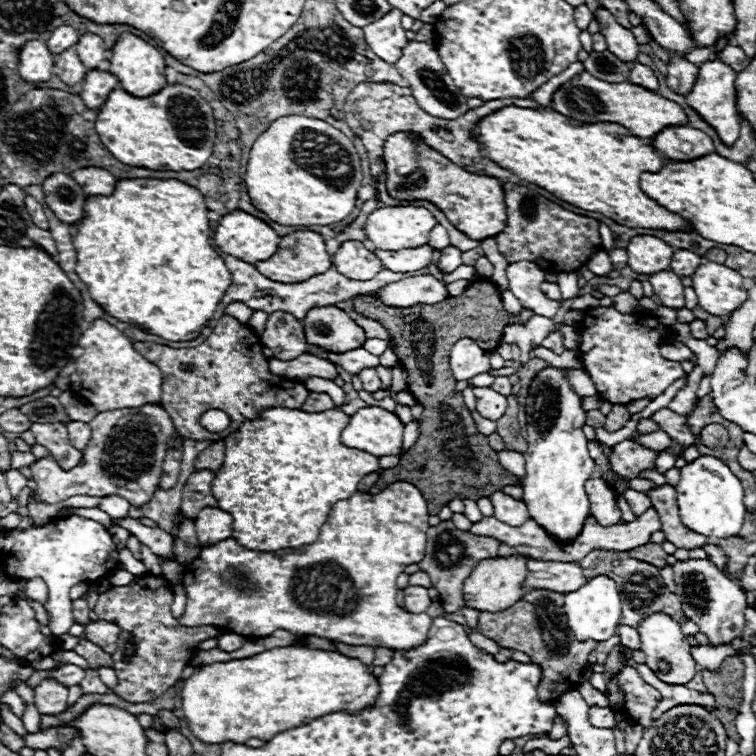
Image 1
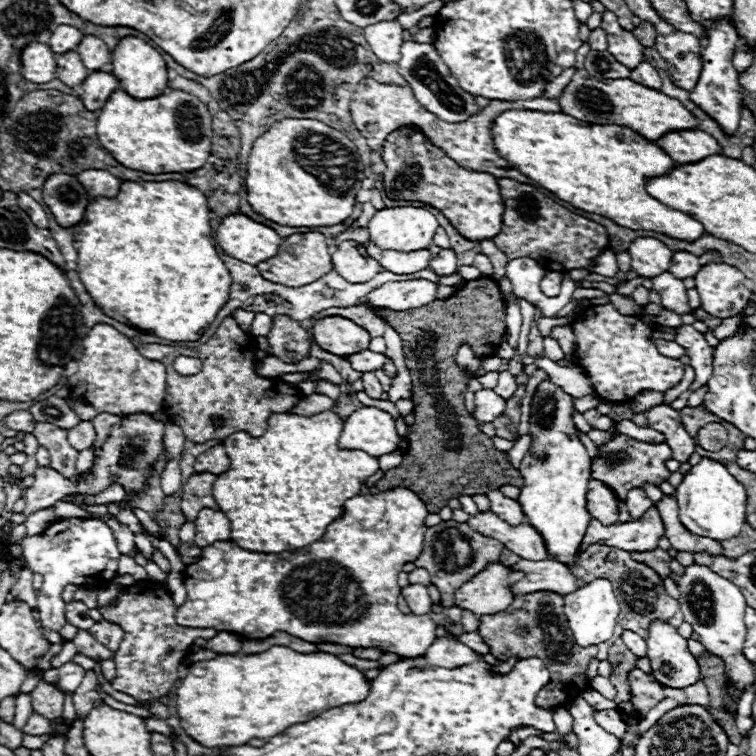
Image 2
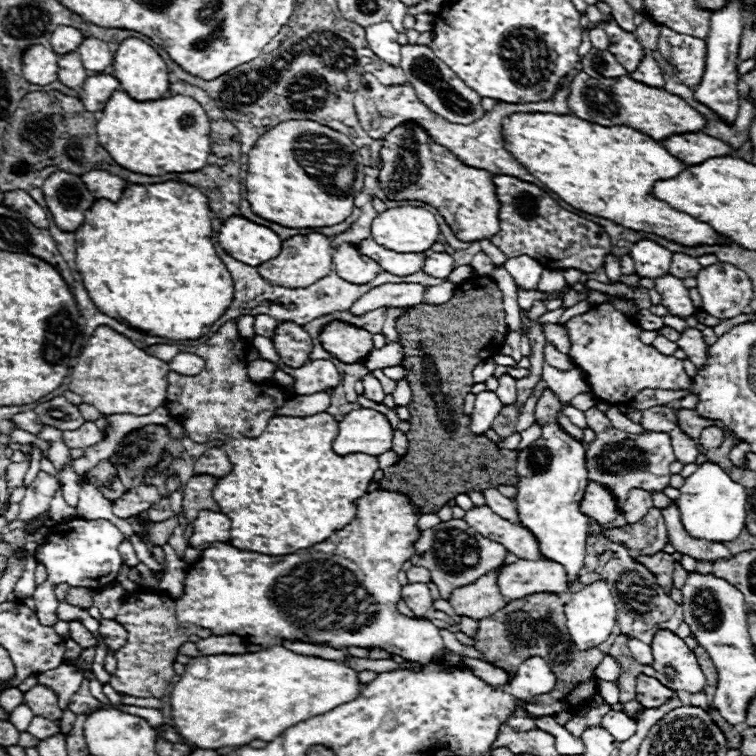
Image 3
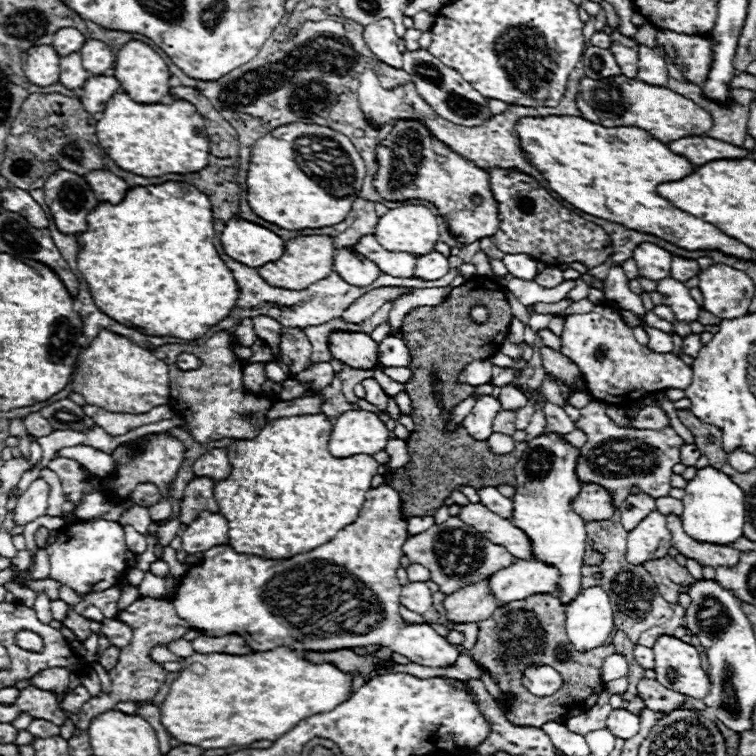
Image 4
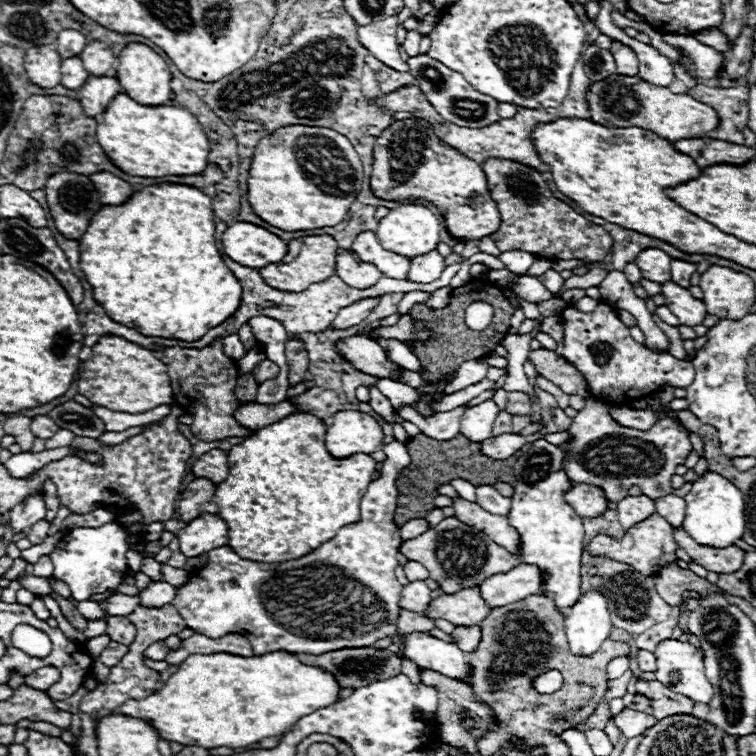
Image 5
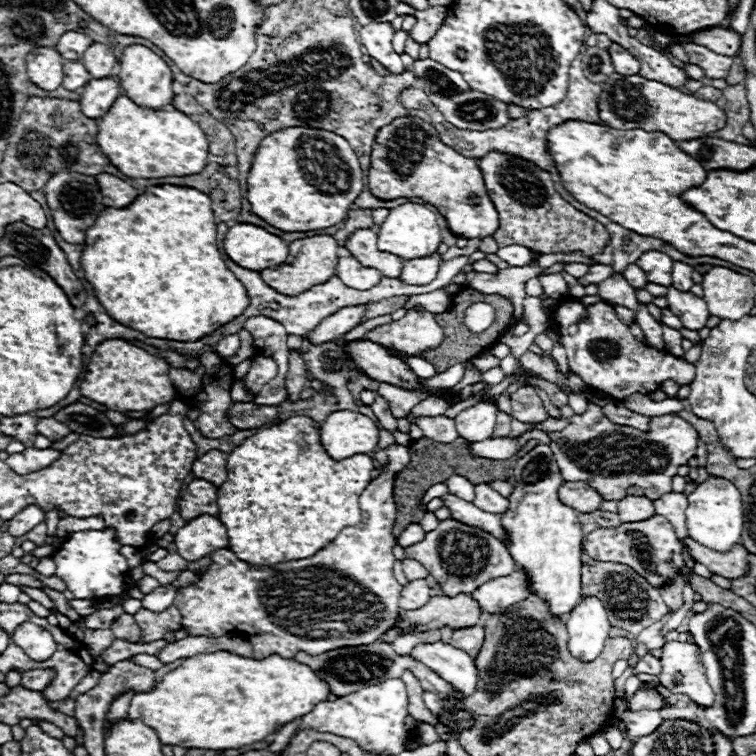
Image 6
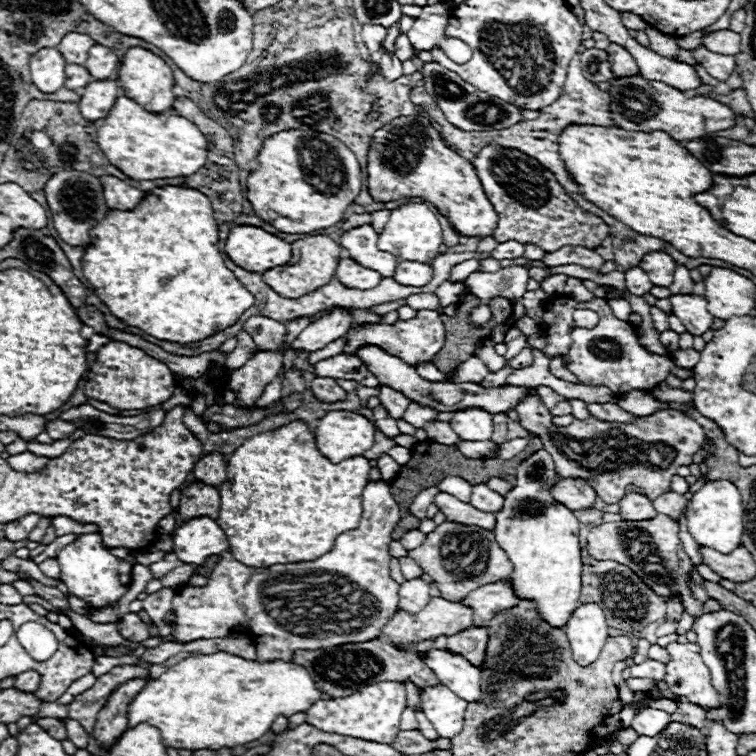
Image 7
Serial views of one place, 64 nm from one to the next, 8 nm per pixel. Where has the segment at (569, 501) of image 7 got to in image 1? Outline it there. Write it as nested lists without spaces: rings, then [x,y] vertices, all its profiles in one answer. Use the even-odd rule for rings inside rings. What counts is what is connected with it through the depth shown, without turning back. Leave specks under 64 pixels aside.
[[[590,478],[586,482],[586,494],[590,500],[590,514],[598,524],[618,524],[620,510],[616,506],[616,492],[602,478]]]

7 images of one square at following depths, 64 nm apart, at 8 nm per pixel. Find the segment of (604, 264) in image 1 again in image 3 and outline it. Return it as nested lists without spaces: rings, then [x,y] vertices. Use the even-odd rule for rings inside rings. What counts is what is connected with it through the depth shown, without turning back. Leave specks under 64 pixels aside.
[[[608,256],[606,262],[604,262],[604,268],[606,268],[606,276],[610,278],[610,282],[620,282],[620,276],[622,276],[622,270],[620,270],[620,262],[614,258],[614,256]]]

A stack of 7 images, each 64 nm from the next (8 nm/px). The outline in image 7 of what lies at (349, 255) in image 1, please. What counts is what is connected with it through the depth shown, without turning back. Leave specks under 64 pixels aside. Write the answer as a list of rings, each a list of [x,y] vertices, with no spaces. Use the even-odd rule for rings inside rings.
[[[342,258],[336,270],[336,278],[340,284],[356,290],[370,290],[380,284],[382,276],[376,270],[366,270],[364,266],[358,266],[358,262],[350,258]]]

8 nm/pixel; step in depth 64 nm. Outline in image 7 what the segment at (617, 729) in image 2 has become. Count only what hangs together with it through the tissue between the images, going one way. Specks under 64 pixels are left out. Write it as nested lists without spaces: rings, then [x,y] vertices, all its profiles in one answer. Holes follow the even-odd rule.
[[[646,708],[638,712],[632,720],[632,726],[640,736],[660,734],[660,730],[664,730],[668,724],[670,724],[670,714],[656,708]]]

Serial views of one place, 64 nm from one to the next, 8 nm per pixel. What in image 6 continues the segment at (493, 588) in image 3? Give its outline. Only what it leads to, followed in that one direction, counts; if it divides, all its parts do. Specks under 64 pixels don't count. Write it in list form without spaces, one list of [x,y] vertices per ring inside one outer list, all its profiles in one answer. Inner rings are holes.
[[[470,594],[450,596],[432,596],[426,606],[420,610],[402,612],[396,620],[400,628],[414,628],[414,632],[428,632],[428,630],[442,630],[444,626],[452,630],[470,628],[480,624],[480,606],[472,600]]]

